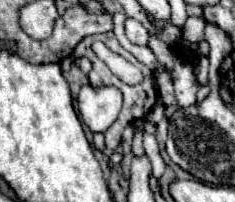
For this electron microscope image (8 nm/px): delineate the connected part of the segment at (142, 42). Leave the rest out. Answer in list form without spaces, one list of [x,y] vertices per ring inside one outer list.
[[[134,18],[126,20],[126,36],[132,44],[138,44],[138,46],[146,46],[150,40],[150,32]]]

